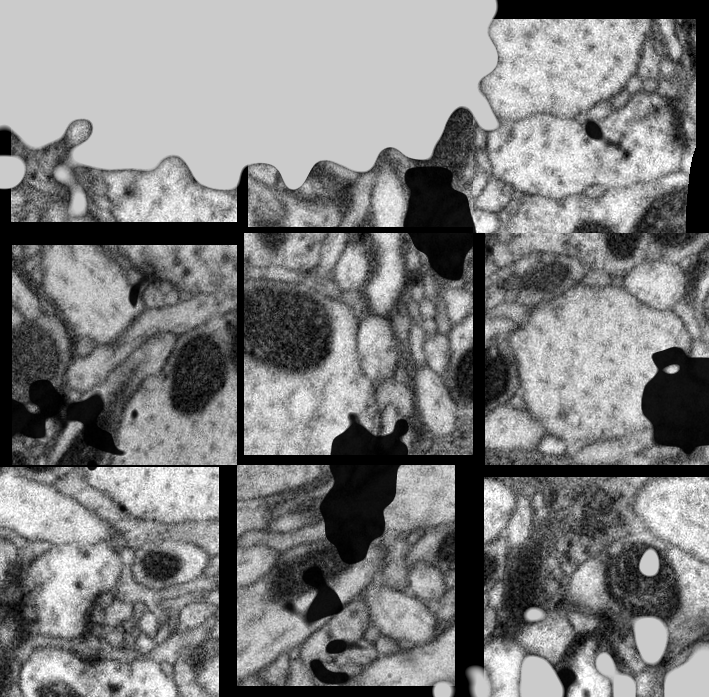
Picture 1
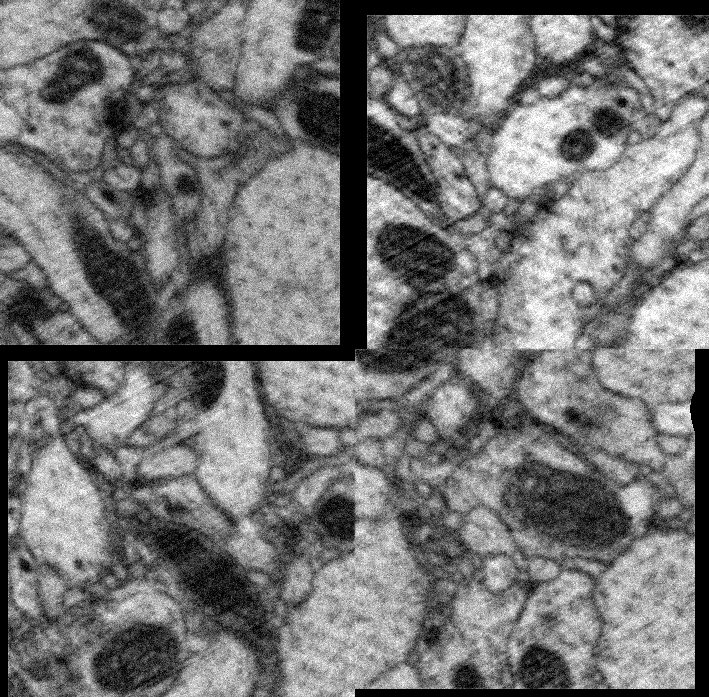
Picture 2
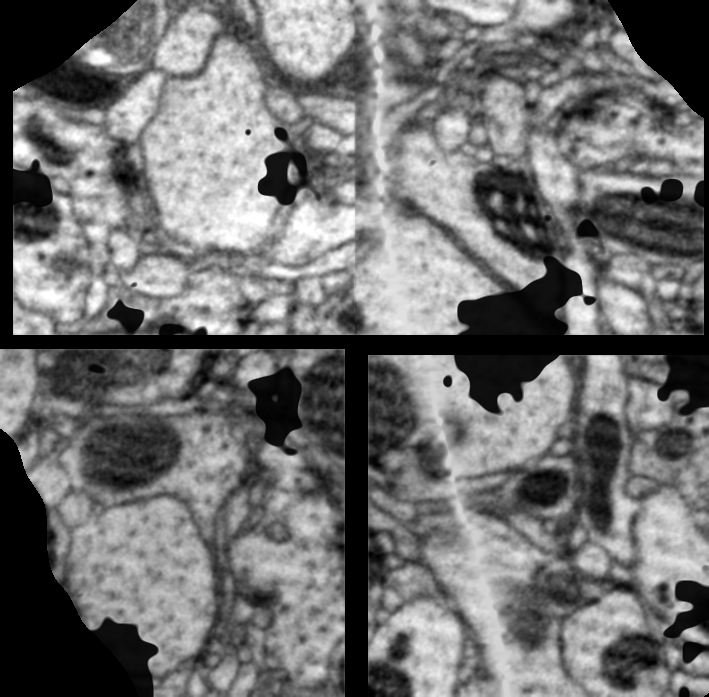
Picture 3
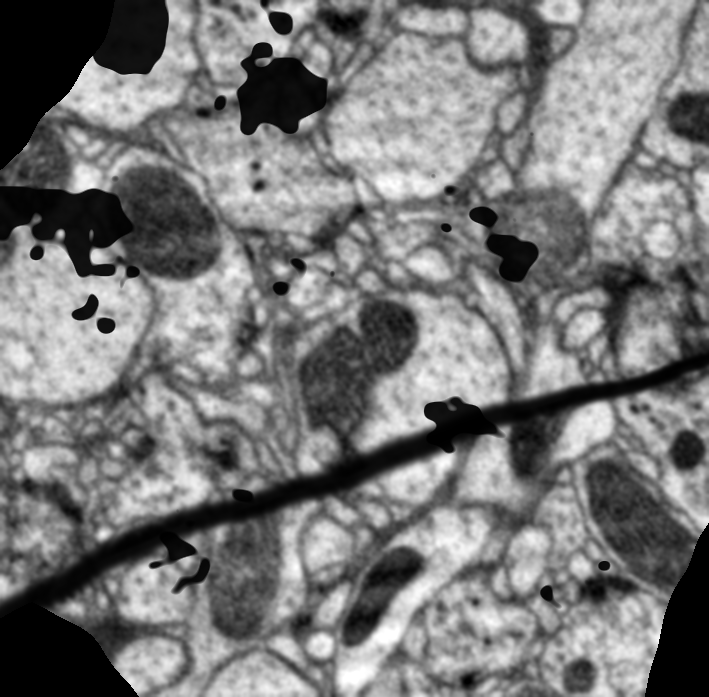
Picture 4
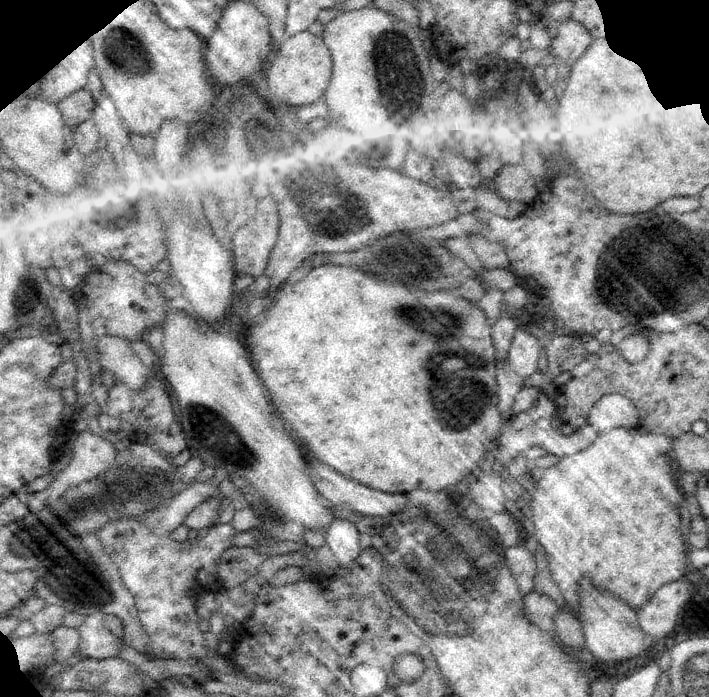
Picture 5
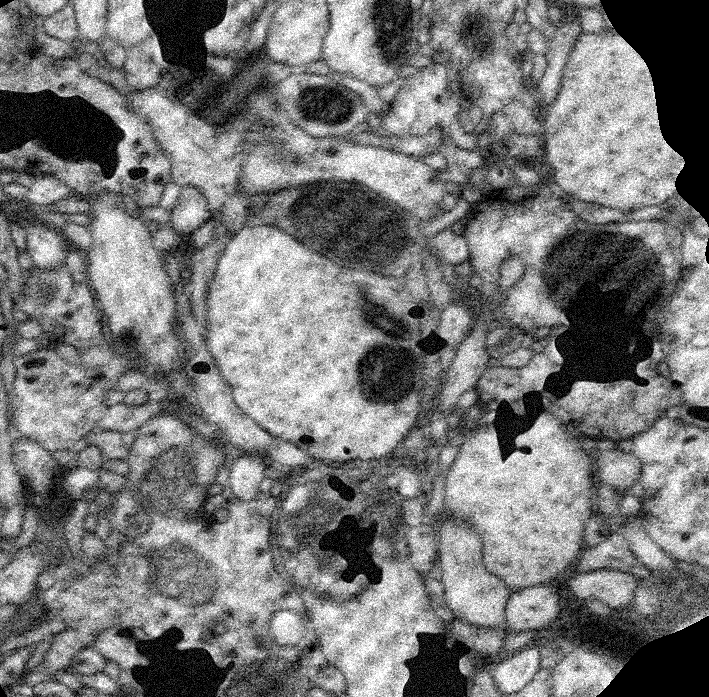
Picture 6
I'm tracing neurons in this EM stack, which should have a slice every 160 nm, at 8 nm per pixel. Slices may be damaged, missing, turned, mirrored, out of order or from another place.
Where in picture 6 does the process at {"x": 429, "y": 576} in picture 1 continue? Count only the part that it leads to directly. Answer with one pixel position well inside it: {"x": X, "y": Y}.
{"x": 246, "y": 473}

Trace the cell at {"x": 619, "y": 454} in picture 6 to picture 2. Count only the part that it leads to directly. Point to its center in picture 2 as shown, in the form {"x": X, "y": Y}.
{"x": 484, "y": 533}

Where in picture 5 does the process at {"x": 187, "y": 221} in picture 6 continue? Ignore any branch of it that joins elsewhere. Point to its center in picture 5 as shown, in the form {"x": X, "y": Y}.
{"x": 253, "y": 241}

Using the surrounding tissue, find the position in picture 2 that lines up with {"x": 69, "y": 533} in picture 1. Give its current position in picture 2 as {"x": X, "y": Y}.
{"x": 230, "y": 108}

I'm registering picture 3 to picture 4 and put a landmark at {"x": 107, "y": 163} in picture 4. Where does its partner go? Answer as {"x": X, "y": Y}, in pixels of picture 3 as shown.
{"x": 47, "y": 467}

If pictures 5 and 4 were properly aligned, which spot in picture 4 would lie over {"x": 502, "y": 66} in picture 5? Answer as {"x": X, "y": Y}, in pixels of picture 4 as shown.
{"x": 70, "y": 471}

